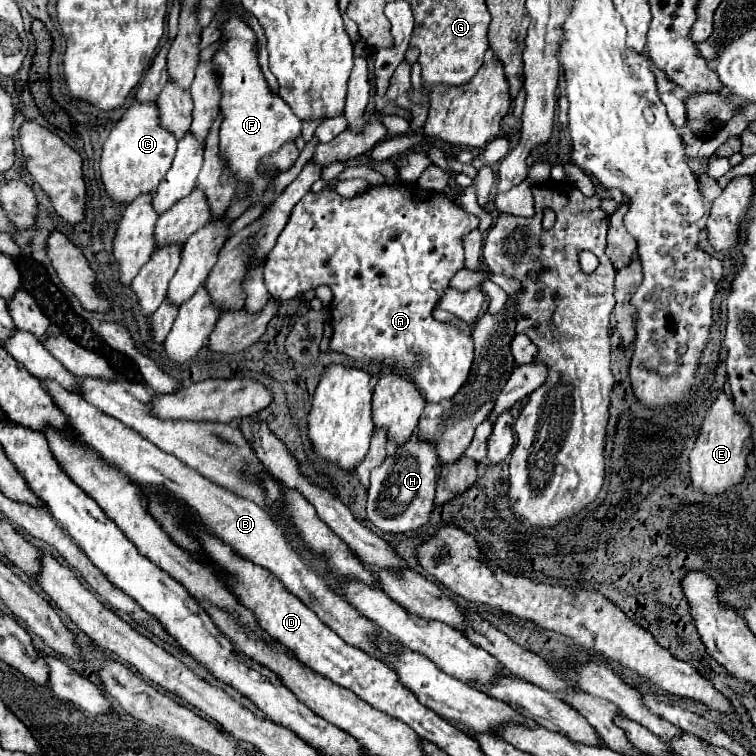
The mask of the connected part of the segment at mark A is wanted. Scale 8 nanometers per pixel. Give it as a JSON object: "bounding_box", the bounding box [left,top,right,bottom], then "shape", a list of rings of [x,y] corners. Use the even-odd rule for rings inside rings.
{"bounding_box":[264,183,480,403],"shape":[[[382,183],[350,199],[326,187],[320,193],[308,193],[292,209],[290,221],[264,263],[264,285],[268,293],[280,301],[328,285],[334,293],[330,303],[334,327],[330,349],[350,355],[356,361],[376,361],[384,367],[392,367],[410,377],[426,401],[438,403],[454,397],[466,383],[474,359],[474,343],[470,335],[456,325],[436,321],[432,309],[450,279],[464,269],[462,237],[478,225],[480,219],[462,209],[452,197],[420,191],[416,183]]]}

